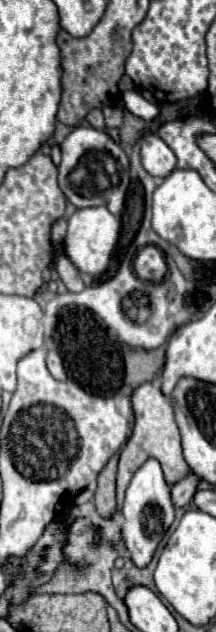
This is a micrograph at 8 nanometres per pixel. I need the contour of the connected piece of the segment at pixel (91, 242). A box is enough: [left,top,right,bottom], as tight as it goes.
[64,206,120,276]

